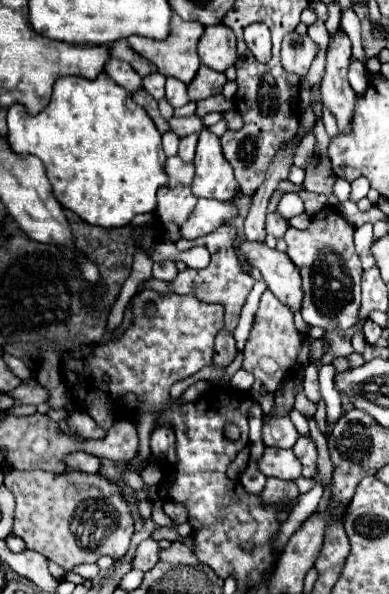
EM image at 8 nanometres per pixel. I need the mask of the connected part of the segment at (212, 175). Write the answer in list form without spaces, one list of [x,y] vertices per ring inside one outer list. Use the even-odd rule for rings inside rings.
[[[203,129],[199,133],[197,153],[195,153],[195,177],[191,183],[193,195],[229,201],[239,193],[239,183],[233,177],[233,169],[223,157],[219,137]]]

